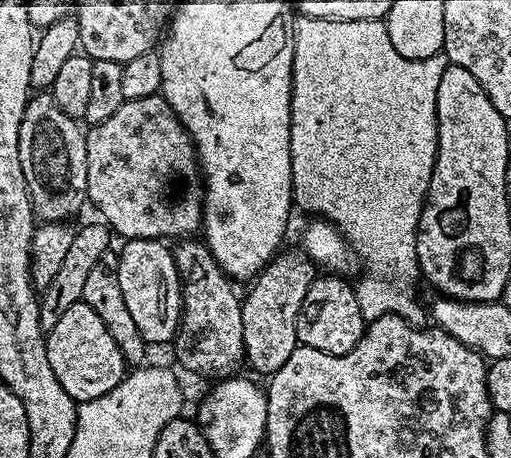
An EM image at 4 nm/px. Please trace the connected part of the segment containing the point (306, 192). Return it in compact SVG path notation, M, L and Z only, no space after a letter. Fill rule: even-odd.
M296 18L294 36L294 64L292 65L292 131L290 132L290 152L292 153L292 201L297 207L309 210L312 216L319 216L323 221L331 222L348 242L353 255L364 265L368 278L355 283L358 304L364 312L365 321L373 321L378 314L391 313L409 315L412 306L412 282L420 282L422 275L416 251L416 233L420 223L420 213L424 210L424 199L428 197L430 180L436 163L438 148L438 83L442 72L449 65L448 58L442 52L429 59L406 59L400 56L390 42L385 23L378 18L370 20L350 20L335 22L325 18Z

